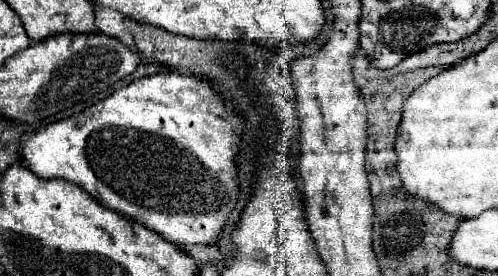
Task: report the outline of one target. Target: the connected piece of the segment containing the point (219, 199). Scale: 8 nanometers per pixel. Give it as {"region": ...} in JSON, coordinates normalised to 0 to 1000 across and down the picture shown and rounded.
{"region":[[[349,254],[261,297],[217,355],[141,420],[141,449],[108,442],[78,464],[40,514],[40,558],[72,638],[124,645],[165,674],[205,746],[313,833],[337,877],[434,884],[478,717],[470,580],[482,478],[482,428],[466,413],[414,297]]]}

